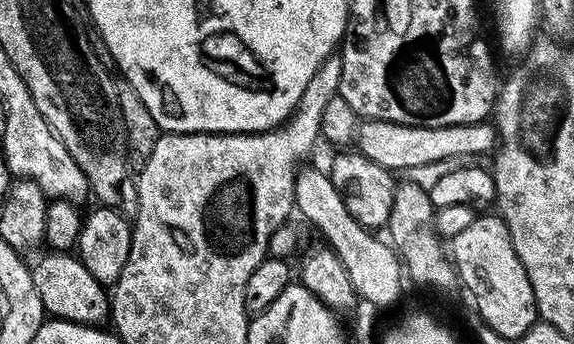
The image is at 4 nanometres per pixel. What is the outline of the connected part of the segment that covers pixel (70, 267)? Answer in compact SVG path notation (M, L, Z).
M47 252L30 267L33 284L41 296L44 311L52 319L99 326L108 321L111 299L104 283L98 282L82 260L71 252Z

